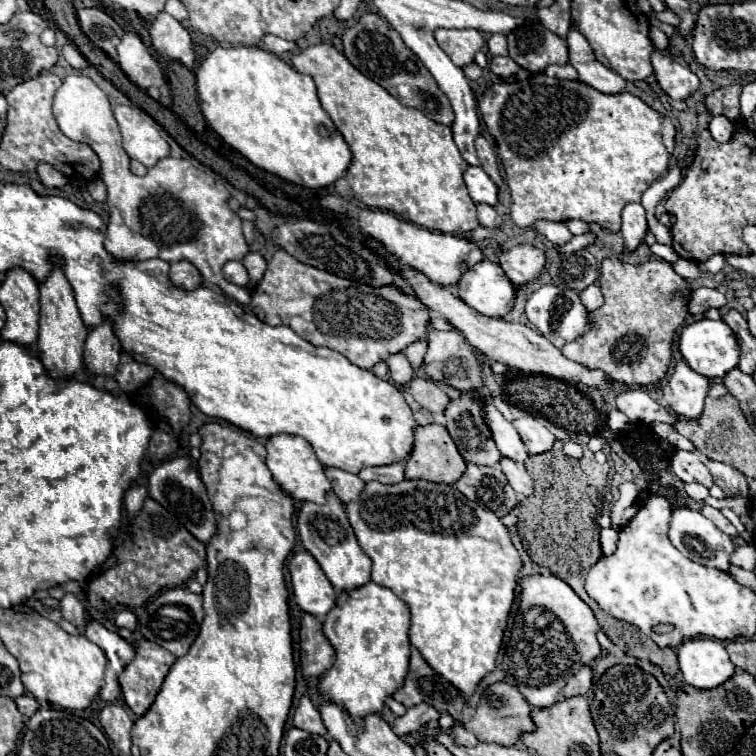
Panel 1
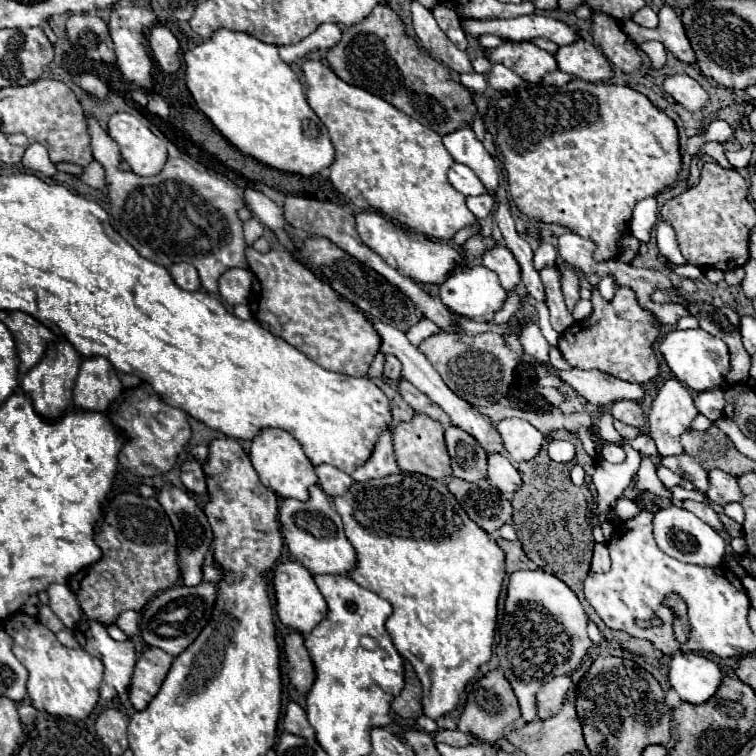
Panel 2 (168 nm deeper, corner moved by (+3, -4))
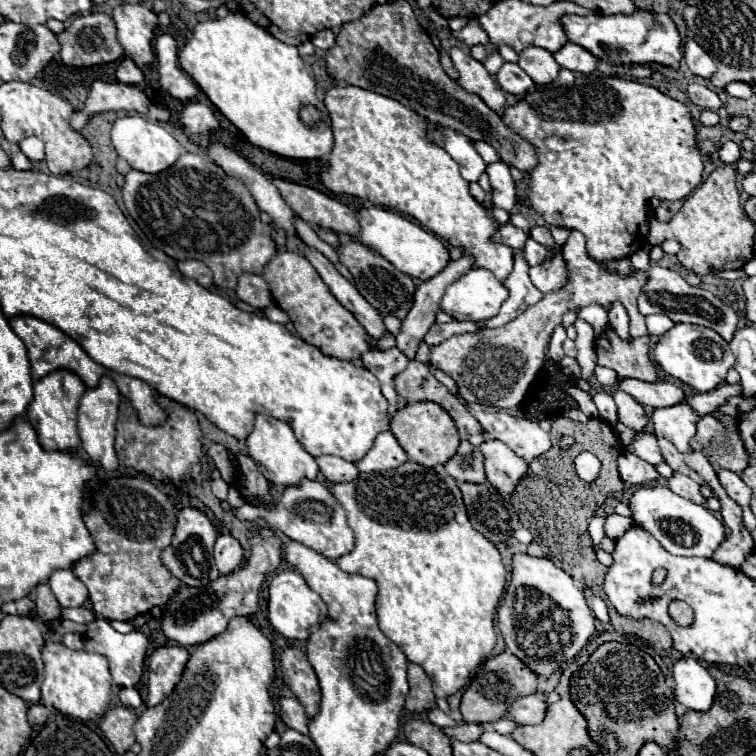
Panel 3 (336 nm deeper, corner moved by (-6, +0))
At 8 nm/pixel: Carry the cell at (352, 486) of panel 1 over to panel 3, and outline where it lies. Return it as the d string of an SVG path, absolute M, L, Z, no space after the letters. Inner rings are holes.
M319 456L315 460L317 460L317 466L323 472L325 480L331 482L331 484L355 480L357 474L359 474L359 470L353 462L347 462L347 460L337 458L337 456Z

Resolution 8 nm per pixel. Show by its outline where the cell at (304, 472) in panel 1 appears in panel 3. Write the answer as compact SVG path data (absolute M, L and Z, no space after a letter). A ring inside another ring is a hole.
M259 414L257 420L255 420L255 428L247 438L247 454L255 460L261 474L271 484L279 484L279 486L285 486L285 488L287 486L299 486L303 478L315 480L317 474L319 474L315 458L309 452L305 452L301 442L295 438L291 426L277 420L277 418L265 416L265 414Z

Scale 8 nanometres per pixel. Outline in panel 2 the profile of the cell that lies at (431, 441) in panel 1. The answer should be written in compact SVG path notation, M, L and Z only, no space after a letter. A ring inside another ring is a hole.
M414 414L414 418L410 422L396 424L392 430L392 438L394 438L394 454L396 454L396 462L398 462L400 470L420 472L434 480L442 480L444 476L448 476L452 472L450 456L448 456L446 444L444 444L444 428L440 422L432 420L430 416Z

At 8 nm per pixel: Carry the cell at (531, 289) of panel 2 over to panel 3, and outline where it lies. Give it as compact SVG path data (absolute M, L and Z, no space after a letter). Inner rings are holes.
M529 238L529 240L525 242L523 258L527 260L529 266L537 266L537 264L541 264L541 262L545 260L545 256L547 256L547 248L543 248L539 242L535 242L533 238Z

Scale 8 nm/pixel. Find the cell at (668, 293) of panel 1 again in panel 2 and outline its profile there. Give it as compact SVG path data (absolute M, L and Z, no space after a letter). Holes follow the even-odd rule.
M616 288L612 302L604 302L600 292L592 292L594 312L582 322L574 322L560 336L560 352L564 358L582 370L602 370L626 382L648 382L658 374L658 360L654 356L654 340L658 338L658 326L652 316L636 304L636 296L628 288Z

